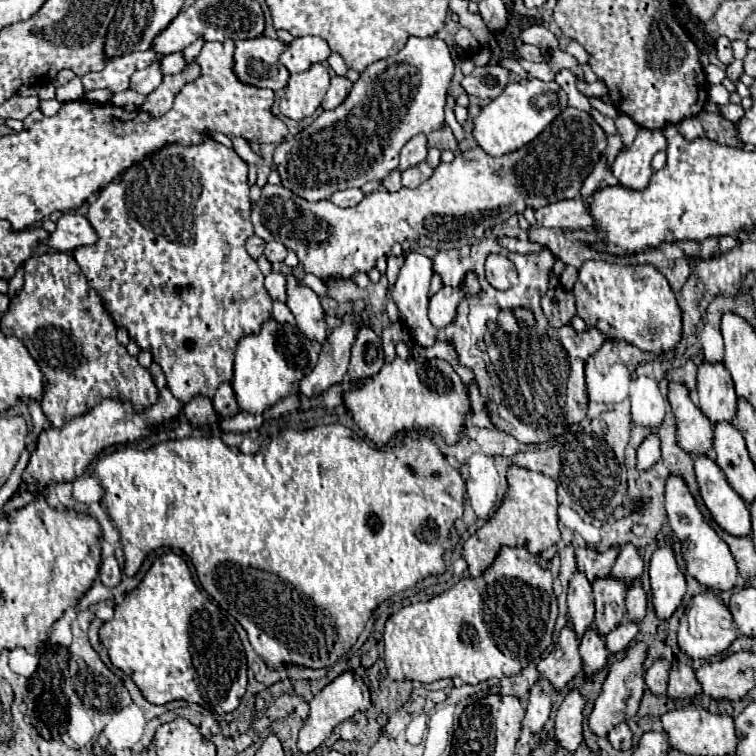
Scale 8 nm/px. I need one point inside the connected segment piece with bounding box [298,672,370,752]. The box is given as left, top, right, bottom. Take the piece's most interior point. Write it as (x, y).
(344, 696)

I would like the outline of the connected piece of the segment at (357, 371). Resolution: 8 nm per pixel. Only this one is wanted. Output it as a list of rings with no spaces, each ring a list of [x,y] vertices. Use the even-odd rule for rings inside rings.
[[[362,326],[352,346],[352,360],[348,366],[348,376],[352,380],[366,378],[366,376],[376,374],[382,366],[384,366],[384,352],[382,352],[380,336],[376,336],[372,328]]]

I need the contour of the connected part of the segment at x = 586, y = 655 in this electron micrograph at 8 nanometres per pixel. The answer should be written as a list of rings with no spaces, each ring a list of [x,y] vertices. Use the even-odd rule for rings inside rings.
[[[594,626],[588,628],[588,632],[580,640],[580,656],[584,660],[584,672],[594,674],[608,662],[608,650],[604,644],[604,638],[596,632]]]

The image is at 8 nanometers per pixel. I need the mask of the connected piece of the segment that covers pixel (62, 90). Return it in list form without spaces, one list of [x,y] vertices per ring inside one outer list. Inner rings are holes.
[[[78,78],[70,80],[68,84],[56,88],[56,100],[58,102],[70,102],[70,100],[80,100],[82,98],[82,86],[78,86]]]

